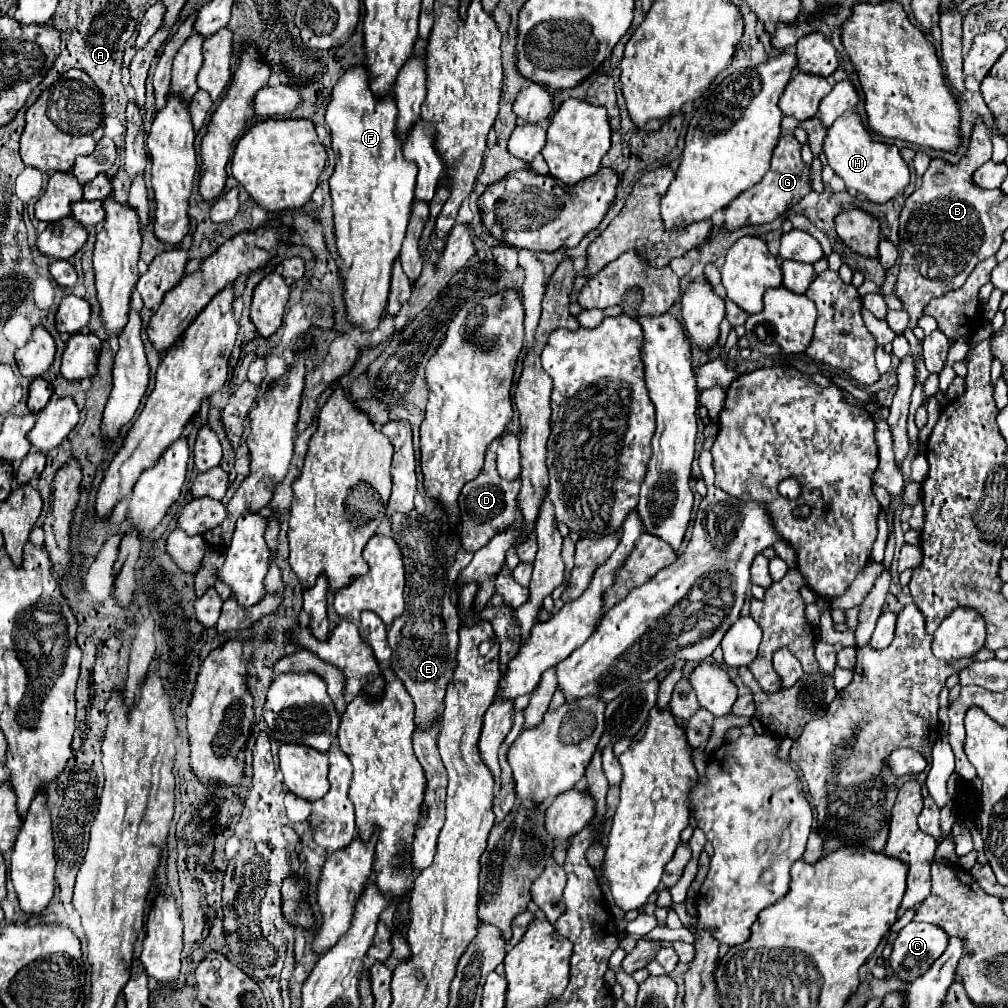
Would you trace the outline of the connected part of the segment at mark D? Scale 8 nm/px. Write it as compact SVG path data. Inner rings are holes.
M487 450L483 471L469 481L459 495L459 515L461 515L461 543L465 551L479 551L491 541L497 533L507 529L511 523L519 521L517 493L519 481L505 481L499 477L496 469L496 454Z

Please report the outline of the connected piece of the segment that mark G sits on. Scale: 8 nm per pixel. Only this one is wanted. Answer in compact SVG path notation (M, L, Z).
M783 135L773 151L771 169L767 175L751 189L743 191L727 209L725 209L725 231L737 231L749 225L765 225L775 221L789 205L797 205L807 193L811 191L809 185L809 167L801 161L801 143L793 135Z

